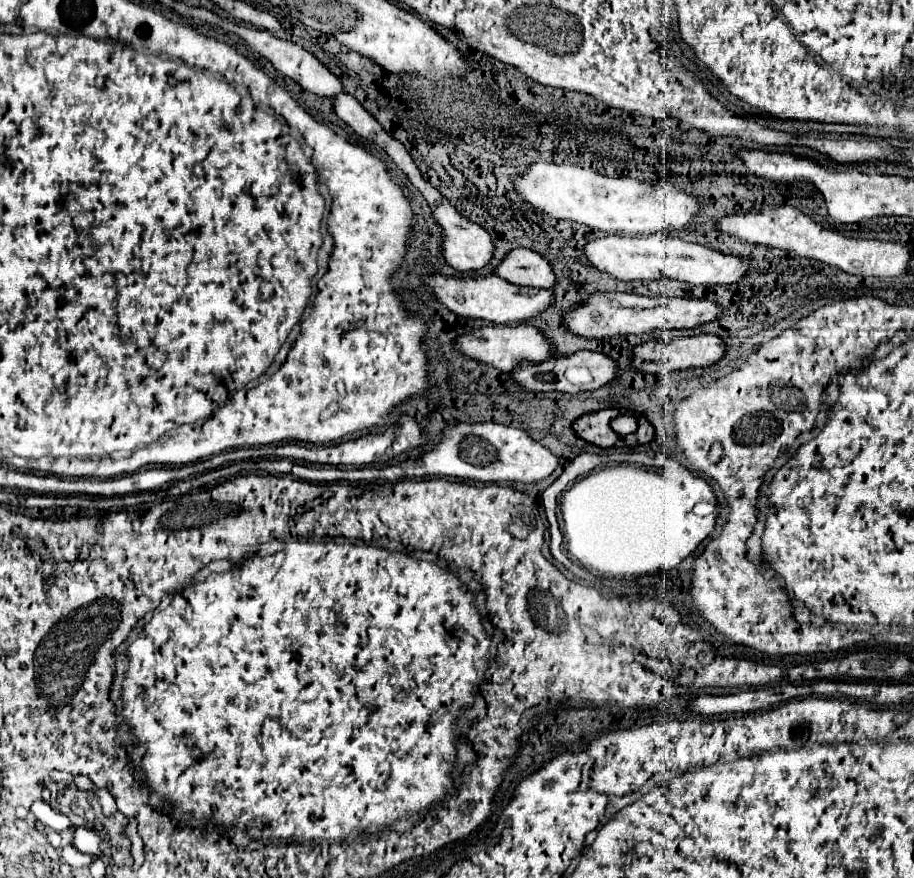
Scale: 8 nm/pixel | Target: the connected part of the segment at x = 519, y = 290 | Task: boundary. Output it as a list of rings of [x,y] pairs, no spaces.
[[[431,275],[425,277],[425,283],[431,287],[431,293],[449,307],[455,315],[467,319],[485,319],[491,323],[525,323],[541,313],[545,313],[555,303],[555,293],[551,289],[535,289],[535,287],[519,287],[509,281],[499,279],[497,275],[483,277],[445,277]]]

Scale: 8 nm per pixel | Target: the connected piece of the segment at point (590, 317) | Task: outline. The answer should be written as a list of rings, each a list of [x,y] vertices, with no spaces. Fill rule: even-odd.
[[[595,293],[585,305],[571,307],[563,315],[569,331],[581,337],[613,337],[613,335],[641,335],[655,329],[693,329],[703,323],[717,321],[725,309],[713,301],[697,299],[667,299],[667,297],[641,297],[631,293]]]

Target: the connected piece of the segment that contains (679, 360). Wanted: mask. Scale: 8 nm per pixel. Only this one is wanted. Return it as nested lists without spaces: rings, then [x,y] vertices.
[[[695,335],[695,337],[679,337],[671,343],[651,341],[633,349],[633,367],[643,373],[663,373],[663,371],[681,371],[689,367],[709,367],[721,361],[725,355],[725,343],[717,335]]]

